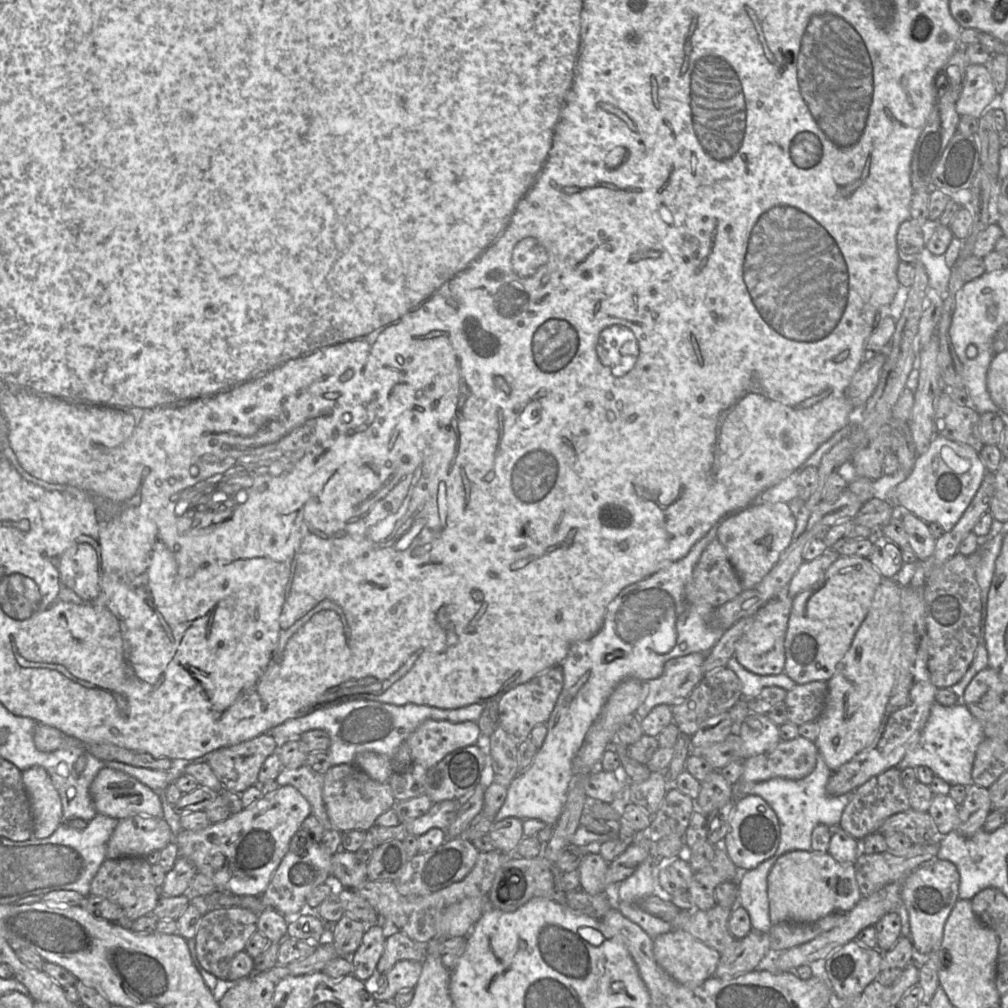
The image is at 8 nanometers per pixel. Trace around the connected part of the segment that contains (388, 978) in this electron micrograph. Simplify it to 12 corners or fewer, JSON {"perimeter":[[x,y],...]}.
{"perimeter":[[398,961],[380,974],[377,1001],[414,989],[422,962]]}

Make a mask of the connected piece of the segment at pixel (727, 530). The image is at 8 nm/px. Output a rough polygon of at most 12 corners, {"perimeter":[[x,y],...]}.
{"perimeter":[[787,502],[728,515],[716,538],[743,591],[793,540]]}

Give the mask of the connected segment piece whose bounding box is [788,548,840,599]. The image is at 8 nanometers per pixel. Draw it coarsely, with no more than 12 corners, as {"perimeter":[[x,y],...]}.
{"perimeter":[[829,548],[803,561],[788,584],[793,599],[816,584],[839,557]]}

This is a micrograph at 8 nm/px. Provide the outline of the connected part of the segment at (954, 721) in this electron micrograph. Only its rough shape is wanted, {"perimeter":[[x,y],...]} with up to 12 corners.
{"perimeter":[[935,701],[897,768],[927,766],[970,786],[981,724],[962,701]]}

